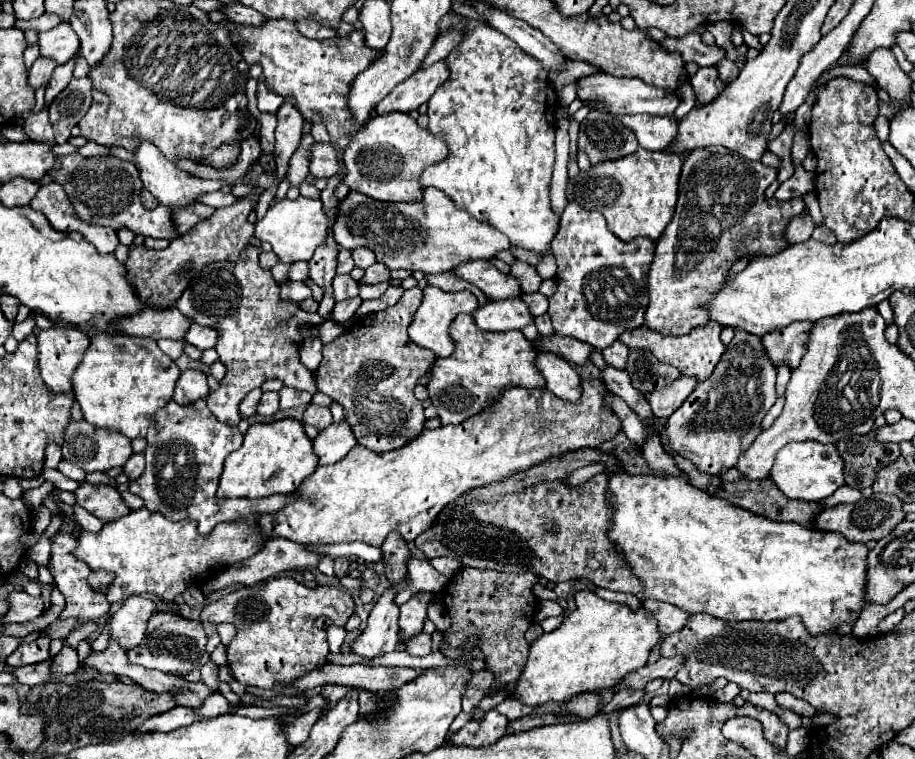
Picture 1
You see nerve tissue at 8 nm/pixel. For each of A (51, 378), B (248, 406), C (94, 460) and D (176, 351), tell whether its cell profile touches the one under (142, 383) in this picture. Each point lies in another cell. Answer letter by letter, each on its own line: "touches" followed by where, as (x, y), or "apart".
A: touches (78, 365)
B: apart
C: touches (106, 429)
D: touches (164, 352)

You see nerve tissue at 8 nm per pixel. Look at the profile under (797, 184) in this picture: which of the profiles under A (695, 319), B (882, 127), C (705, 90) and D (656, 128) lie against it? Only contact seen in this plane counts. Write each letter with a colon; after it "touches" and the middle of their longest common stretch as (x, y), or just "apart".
A: touches (789, 198)
B: apart
C: apart
D: apart

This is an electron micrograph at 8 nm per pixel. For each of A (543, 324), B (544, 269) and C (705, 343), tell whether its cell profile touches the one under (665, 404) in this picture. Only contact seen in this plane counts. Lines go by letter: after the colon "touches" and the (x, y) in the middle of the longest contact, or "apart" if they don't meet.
A: apart
B: apart
C: touches (690, 376)

